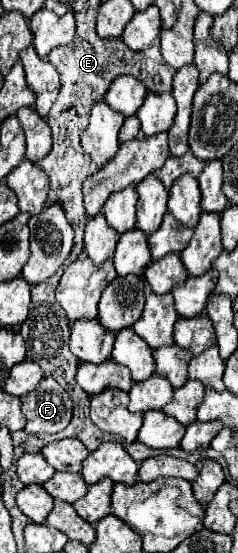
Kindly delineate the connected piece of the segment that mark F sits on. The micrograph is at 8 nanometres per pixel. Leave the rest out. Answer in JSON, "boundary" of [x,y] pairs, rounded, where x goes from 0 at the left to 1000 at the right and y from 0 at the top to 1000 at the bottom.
{"boundary":[[[181,682],[172,693],[88,722],[97,750],[113,754],[113,783],[248,783],[307,754],[307,725],[290,711],[223,685]]]}

